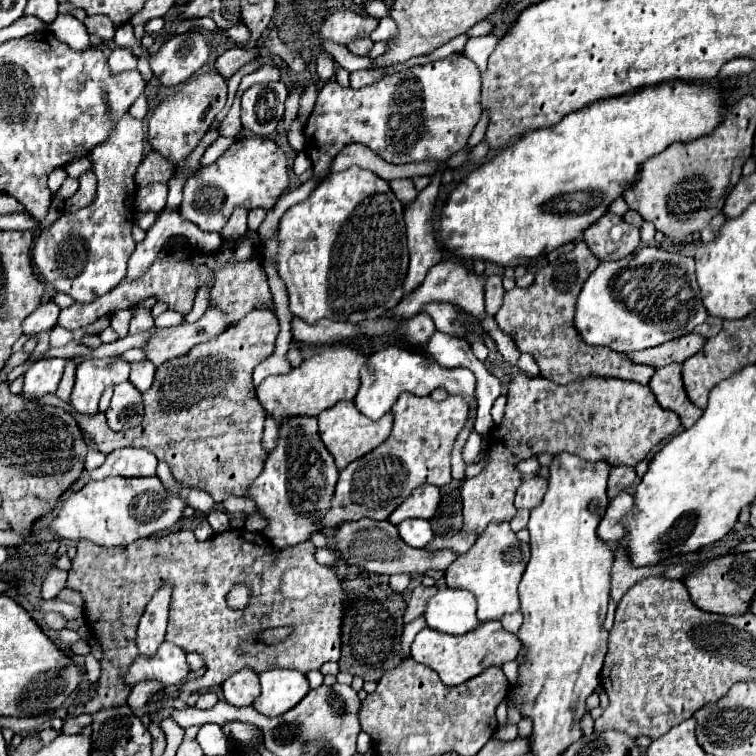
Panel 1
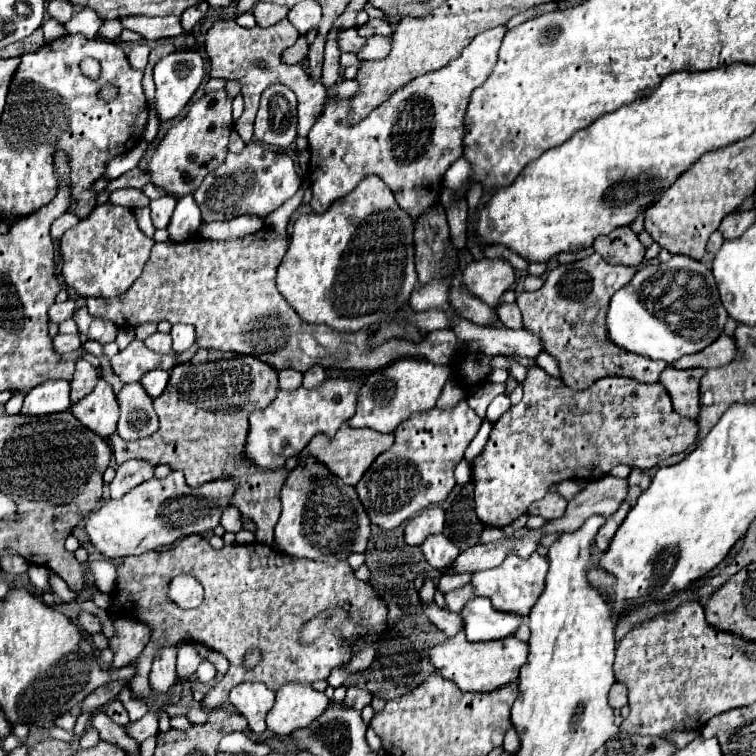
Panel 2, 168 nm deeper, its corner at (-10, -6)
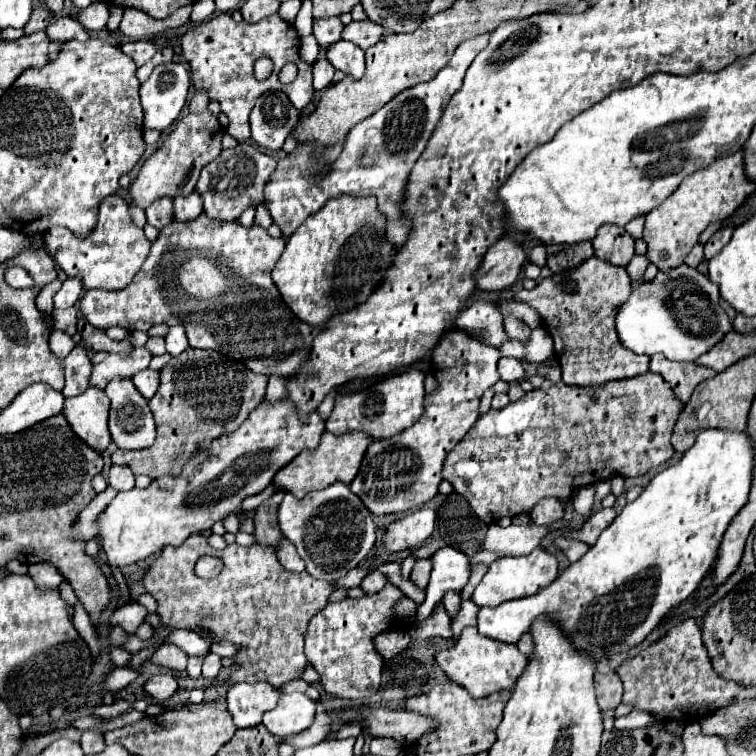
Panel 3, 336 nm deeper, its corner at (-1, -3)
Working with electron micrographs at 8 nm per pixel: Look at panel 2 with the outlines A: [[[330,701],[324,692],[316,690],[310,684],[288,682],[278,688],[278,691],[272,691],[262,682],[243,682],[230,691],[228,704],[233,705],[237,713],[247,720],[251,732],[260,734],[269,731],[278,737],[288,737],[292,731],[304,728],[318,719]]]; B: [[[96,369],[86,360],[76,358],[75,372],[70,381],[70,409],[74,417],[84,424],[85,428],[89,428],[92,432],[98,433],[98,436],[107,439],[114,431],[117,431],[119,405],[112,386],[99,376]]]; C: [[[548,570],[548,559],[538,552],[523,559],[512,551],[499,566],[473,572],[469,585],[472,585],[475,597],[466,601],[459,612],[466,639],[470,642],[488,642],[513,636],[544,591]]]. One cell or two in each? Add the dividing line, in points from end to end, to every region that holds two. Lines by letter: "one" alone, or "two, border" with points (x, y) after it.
A: two, border (275, 691), (273, 704), (265, 717), (267, 730)
B: two, border (100, 376), (92, 389), (84, 397), (71, 403)
C: two, border (475, 596), (485, 596), (494, 608), (500, 611), (515, 613), (525, 620)

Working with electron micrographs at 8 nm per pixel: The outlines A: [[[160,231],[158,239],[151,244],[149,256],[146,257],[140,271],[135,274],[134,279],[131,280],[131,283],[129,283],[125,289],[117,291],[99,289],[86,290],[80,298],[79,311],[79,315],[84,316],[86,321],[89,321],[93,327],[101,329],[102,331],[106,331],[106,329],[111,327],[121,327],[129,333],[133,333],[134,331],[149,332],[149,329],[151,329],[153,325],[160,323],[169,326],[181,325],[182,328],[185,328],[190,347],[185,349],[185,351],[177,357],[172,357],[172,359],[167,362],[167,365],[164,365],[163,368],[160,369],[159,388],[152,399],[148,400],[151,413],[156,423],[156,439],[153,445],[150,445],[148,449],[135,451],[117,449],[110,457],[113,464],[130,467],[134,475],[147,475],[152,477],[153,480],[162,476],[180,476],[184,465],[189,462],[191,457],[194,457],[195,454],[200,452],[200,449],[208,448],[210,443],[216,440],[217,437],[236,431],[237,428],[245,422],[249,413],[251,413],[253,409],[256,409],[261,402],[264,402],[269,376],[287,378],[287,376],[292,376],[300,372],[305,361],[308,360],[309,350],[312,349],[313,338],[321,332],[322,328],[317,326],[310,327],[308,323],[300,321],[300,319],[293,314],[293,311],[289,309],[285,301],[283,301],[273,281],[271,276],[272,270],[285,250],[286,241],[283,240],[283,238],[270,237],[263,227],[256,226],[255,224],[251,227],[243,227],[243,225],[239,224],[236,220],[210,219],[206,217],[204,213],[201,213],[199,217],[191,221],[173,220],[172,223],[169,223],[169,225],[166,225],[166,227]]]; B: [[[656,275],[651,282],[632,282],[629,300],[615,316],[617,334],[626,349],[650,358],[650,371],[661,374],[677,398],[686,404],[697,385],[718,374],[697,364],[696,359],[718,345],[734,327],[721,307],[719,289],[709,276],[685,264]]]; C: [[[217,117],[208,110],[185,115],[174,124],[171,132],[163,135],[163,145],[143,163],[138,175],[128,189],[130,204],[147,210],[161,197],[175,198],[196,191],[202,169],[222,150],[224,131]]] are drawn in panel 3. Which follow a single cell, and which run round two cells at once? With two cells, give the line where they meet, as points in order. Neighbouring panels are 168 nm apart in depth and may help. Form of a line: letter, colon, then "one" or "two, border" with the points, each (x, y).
A: two, border (190, 346), (220, 351), (226, 356), (240, 360), (250, 370), (268, 376)
B: two, border (650, 358), (655, 353), (660, 353), (669, 360), (695, 362)
C: one

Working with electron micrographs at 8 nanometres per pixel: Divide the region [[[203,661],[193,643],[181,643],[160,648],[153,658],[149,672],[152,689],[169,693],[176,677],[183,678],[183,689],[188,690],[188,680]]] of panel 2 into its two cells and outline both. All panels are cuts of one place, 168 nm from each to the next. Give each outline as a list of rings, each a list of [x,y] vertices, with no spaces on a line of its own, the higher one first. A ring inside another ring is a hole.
[[[181,643],[178,646],[176,673],[177,677],[183,678],[183,689],[188,690],[188,680],[191,679],[193,672],[198,669],[198,665],[203,661],[198,650],[193,643]]]
[[[169,645],[160,648],[153,658],[149,672],[152,689],[157,693],[169,693],[177,677],[176,661],[178,646]]]

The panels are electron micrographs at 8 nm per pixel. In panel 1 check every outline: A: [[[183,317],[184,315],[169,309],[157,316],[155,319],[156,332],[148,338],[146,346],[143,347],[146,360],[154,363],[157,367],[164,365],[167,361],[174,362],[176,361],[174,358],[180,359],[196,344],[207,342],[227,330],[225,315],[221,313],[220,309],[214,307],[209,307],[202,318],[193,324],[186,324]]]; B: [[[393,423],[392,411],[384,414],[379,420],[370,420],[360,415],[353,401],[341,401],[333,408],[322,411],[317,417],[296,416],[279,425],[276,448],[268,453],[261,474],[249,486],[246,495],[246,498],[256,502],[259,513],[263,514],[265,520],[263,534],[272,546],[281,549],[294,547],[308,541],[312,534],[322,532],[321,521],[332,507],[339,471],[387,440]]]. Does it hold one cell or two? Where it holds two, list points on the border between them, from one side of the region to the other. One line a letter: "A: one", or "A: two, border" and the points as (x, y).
A: two, border (184, 322), (169, 327), (156, 327)
B: two, border (316, 417), (317, 434), (333, 459), (338, 471)

